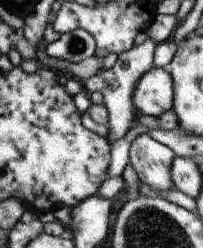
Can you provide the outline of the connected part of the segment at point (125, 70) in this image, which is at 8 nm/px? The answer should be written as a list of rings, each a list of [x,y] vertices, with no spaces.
[[[147,37],[141,44],[127,49],[122,56],[118,55],[112,67],[103,69],[96,75],[80,82],[82,89],[87,94],[98,92],[103,97],[102,104],[107,109],[108,116],[108,132],[106,137],[108,143],[122,139],[128,133],[128,130],[136,124],[136,119],[139,114],[136,113],[135,105],[133,104],[133,95],[139,79],[152,68],[152,52],[154,51],[155,45]]]

